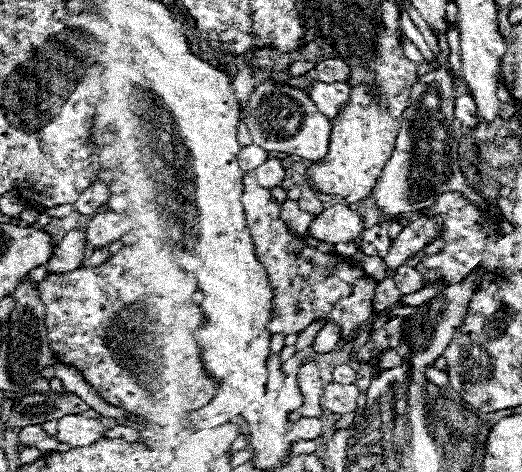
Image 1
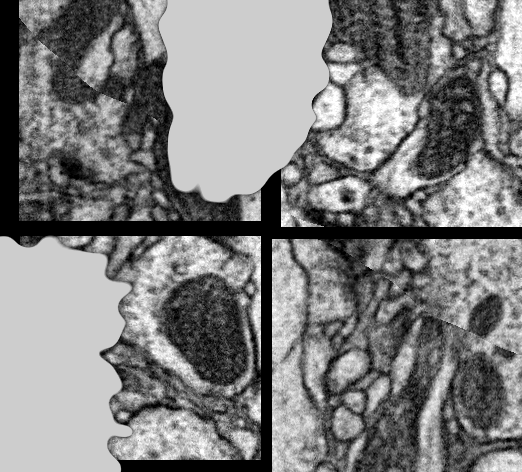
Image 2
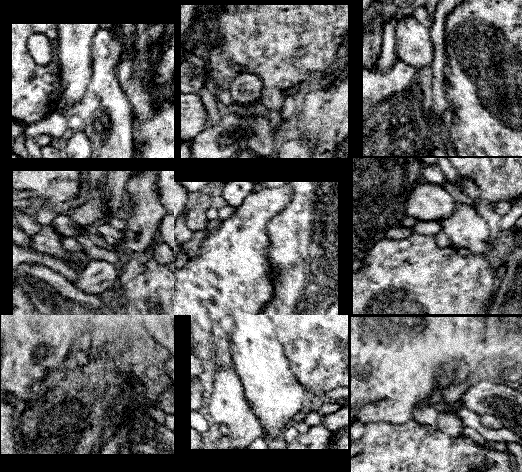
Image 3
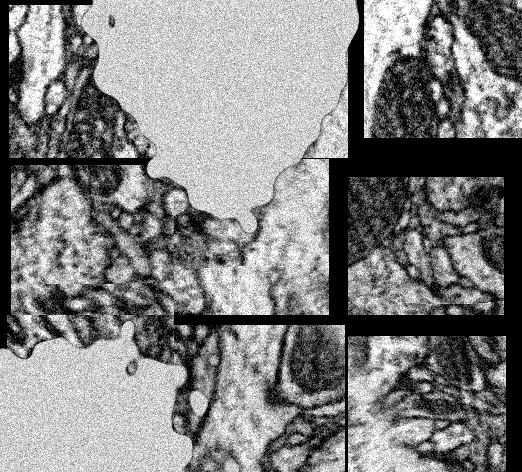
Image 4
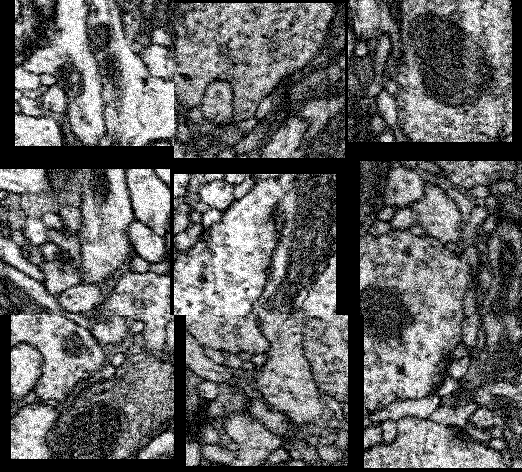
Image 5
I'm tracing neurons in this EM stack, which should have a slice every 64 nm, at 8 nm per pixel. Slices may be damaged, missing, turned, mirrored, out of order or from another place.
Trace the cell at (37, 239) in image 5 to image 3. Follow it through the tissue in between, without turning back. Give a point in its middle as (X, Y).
(62, 224)

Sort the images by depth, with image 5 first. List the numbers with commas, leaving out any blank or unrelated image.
5, 3, 1, 4, 2

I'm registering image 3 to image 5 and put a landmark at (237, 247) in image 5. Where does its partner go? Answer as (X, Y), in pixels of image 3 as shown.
(250, 245)

